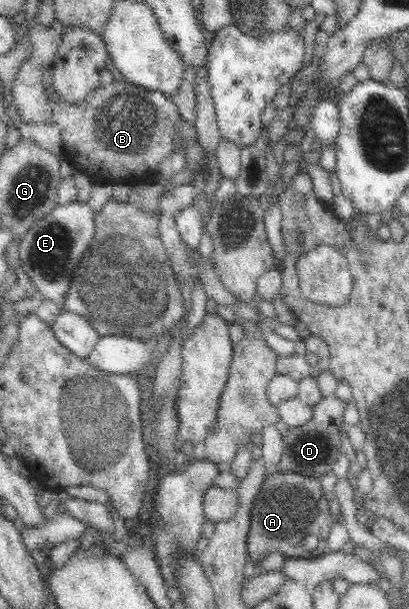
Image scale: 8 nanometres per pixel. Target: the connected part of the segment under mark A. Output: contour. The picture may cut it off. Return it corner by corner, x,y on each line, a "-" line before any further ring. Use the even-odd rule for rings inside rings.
279,472
266,478
253,499
250,508
251,524
247,534
247,554
256,563
265,560
271,552
282,551
290,558
313,559
327,553
327,540
335,518
323,494
319,478
-
307,536
317,536
319,544
314,550
305,546

